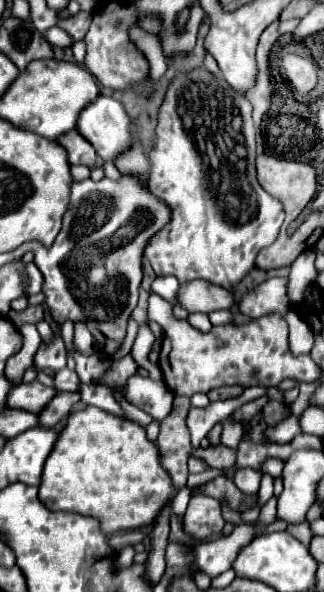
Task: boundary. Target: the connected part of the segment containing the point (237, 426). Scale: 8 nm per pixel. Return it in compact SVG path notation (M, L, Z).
M231 416L227 420L221 422L223 424L223 432L221 432L221 444L235 450L237 444L241 442L241 436L245 432L245 422L239 422L239 420L233 420Z

